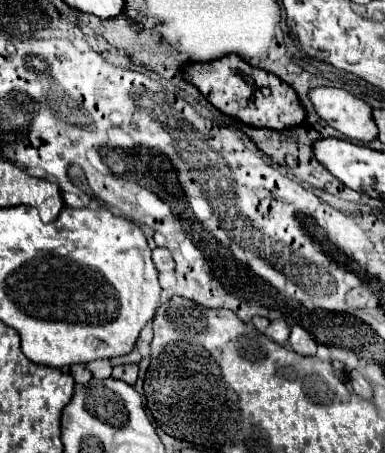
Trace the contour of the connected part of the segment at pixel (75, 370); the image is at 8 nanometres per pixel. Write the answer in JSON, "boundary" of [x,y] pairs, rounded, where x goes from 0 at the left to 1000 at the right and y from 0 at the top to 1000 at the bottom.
{"boundary":[[[187,806],[182,823],[187,823],[192,841],[208,845],[208,850],[223,850],[239,837],[239,823],[223,815],[223,806]]]}

